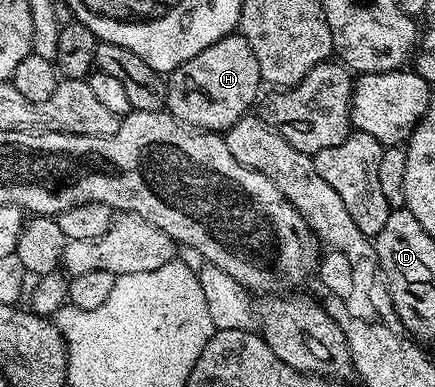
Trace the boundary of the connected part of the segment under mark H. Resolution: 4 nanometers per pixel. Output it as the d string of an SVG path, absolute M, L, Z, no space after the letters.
M232 34L205 46L201 54L193 54L189 62L181 62L172 72L166 73L166 111L178 118L182 124L197 128L201 132L226 133L260 99L261 70L253 46L241 34Z

